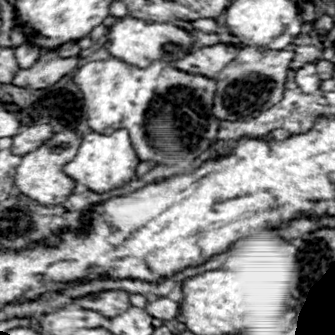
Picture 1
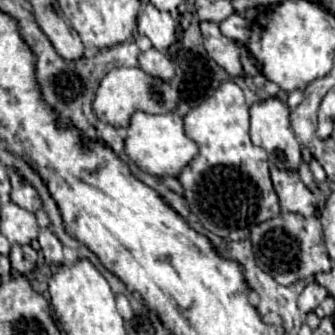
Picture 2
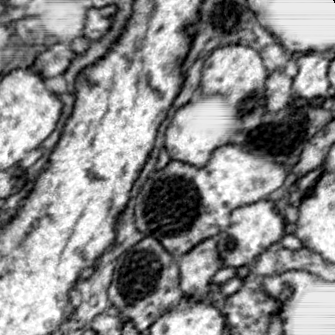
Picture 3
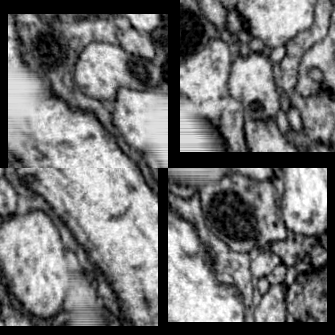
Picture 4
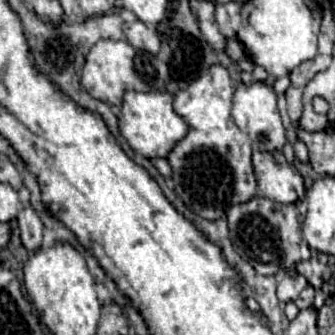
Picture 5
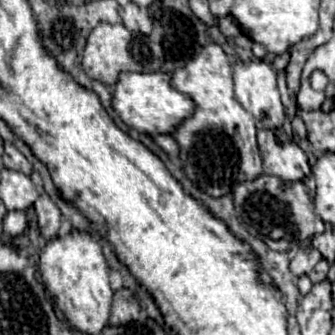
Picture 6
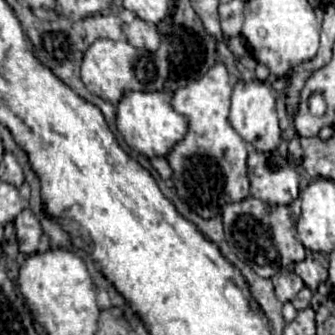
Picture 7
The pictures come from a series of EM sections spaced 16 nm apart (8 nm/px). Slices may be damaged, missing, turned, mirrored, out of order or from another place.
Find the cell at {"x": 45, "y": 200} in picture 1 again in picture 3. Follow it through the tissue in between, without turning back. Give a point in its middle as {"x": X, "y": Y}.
{"x": 237, "y": 72}

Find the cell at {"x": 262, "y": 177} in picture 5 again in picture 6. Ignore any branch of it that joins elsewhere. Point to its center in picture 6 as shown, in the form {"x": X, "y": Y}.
{"x": 281, "y": 157}

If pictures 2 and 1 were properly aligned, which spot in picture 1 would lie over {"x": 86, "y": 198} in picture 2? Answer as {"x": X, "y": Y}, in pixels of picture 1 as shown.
{"x": 135, "y": 248}

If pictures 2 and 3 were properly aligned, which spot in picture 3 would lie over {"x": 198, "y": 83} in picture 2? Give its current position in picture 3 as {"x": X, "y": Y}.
{"x": 273, "y": 141}

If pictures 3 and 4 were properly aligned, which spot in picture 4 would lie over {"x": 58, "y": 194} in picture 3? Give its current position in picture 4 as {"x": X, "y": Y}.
{"x": 120, "y": 250}

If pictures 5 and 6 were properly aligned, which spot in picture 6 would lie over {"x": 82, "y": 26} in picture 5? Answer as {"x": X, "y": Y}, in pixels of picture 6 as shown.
{"x": 83, "y": 9}

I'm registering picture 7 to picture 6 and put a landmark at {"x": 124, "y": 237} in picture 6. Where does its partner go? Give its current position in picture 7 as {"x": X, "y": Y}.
{"x": 112, "y": 253}

